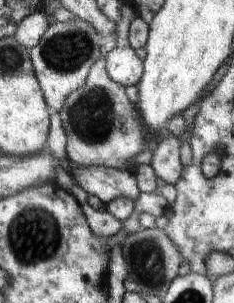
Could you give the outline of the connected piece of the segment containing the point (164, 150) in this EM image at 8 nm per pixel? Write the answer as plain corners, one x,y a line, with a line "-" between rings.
174,136
159,139
158,146
156,146
150,162
156,176
172,186
175,186
182,176
181,145
180,140

